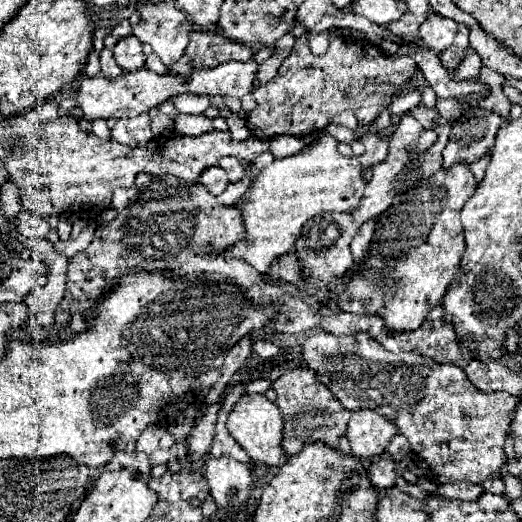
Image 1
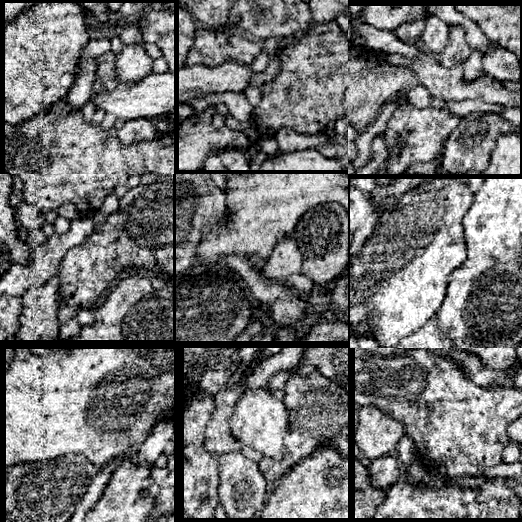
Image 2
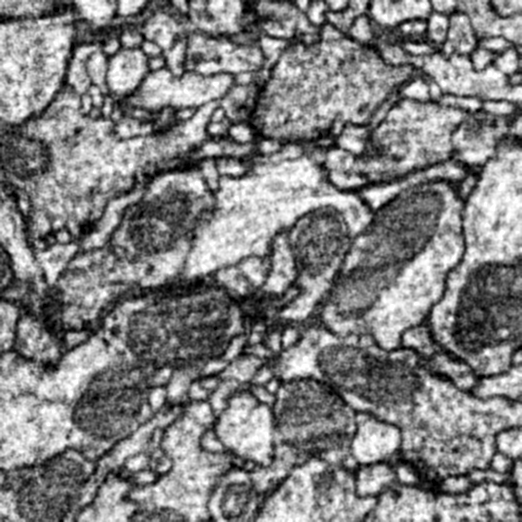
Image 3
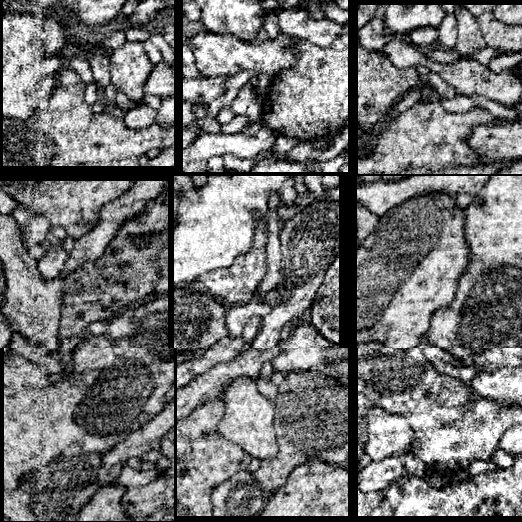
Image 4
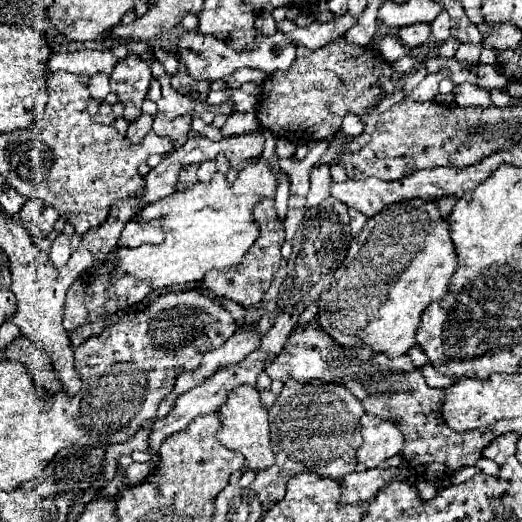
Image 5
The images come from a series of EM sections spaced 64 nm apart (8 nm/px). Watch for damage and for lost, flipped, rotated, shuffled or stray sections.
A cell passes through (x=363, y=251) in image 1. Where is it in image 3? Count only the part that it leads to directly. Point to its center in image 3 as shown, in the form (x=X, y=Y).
(x=250, y=212)

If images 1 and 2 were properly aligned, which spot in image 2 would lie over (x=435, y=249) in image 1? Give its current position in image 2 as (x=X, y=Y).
(x=436, y=254)

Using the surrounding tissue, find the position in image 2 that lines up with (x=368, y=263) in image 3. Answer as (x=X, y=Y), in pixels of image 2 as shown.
(x=369, y=268)

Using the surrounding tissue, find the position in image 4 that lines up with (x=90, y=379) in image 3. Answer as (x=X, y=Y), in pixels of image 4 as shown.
(x=94, y=377)

